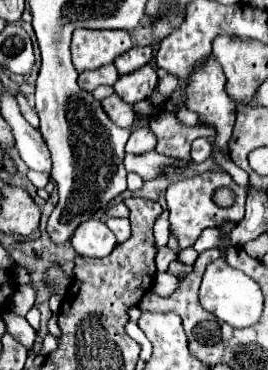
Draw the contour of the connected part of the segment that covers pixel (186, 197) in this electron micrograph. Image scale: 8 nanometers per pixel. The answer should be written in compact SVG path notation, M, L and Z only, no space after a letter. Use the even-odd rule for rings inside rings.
M220 170L220 172L204 172L204 174L198 174L194 178L184 178L184 180L174 182L166 192L166 202L168 202L168 210L170 210L170 230L178 238L180 250L184 250L188 246L194 246L196 238L200 236L200 232L204 228L214 228L218 224L224 224L226 220L240 222L244 218L244 204L246 204L248 190L250 190L250 186L238 186L232 180L232 176L228 172L224 172L224 170ZM220 186L230 186L236 192L236 204L234 206L218 208L212 202L212 194Z

